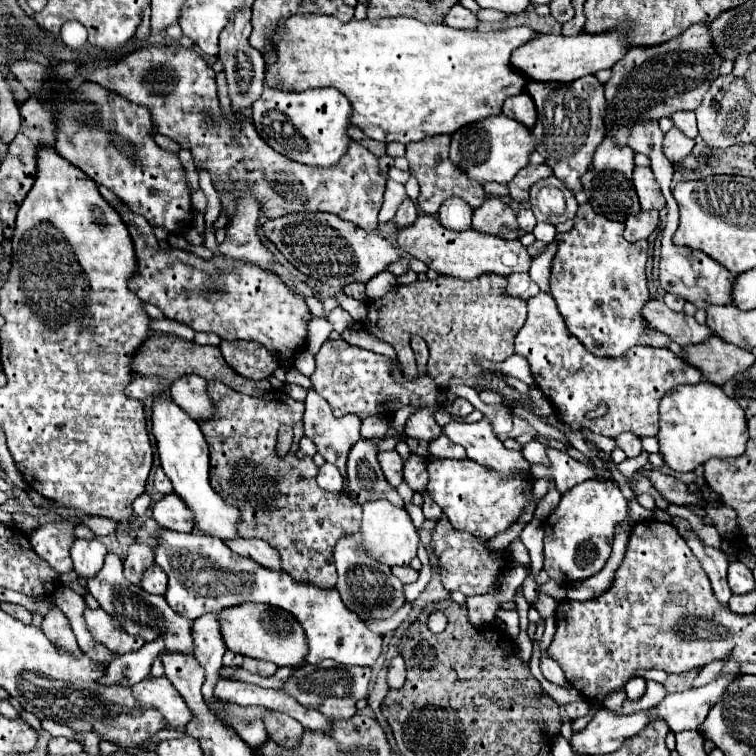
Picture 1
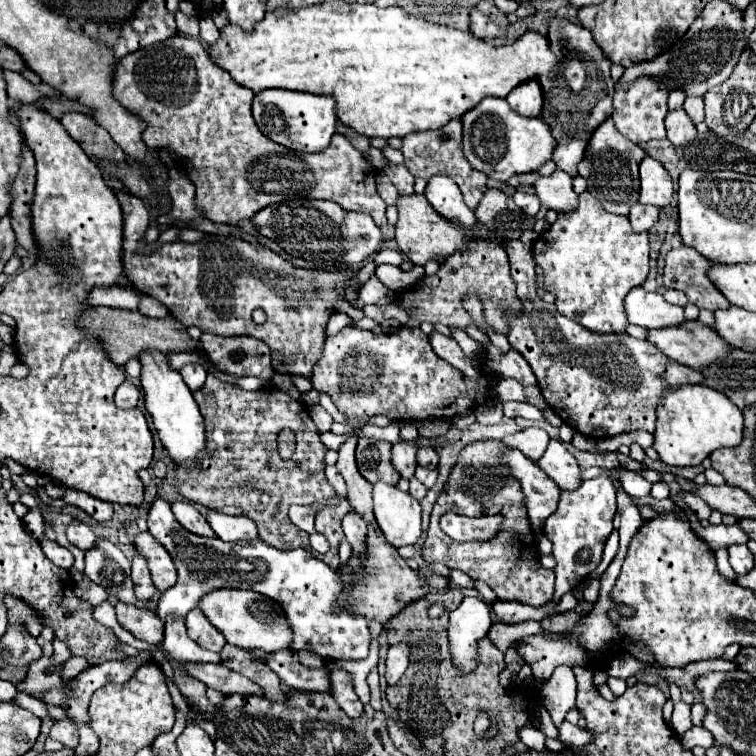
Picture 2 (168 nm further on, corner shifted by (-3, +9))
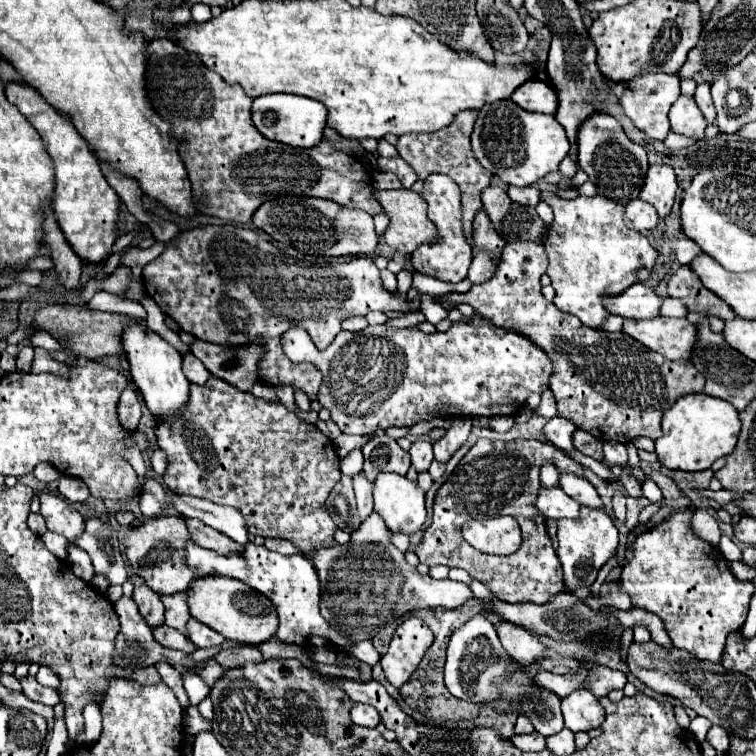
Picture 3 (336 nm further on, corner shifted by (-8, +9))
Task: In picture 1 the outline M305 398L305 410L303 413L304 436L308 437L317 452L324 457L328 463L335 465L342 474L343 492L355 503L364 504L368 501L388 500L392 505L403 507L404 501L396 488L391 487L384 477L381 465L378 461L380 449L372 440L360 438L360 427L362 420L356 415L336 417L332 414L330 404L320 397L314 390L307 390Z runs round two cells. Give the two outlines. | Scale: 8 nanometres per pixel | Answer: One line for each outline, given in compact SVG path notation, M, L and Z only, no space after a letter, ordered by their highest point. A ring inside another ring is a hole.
M307 390L307 392L307 397L305 398L305 410L303 413L304 436L314 442L317 452L324 457L325 461L335 465L338 470L340 470L340 474L342 474L344 480L343 492L345 493L345 496L350 497L351 491L347 480L347 460L348 454L350 454L350 451L352 450L352 446L358 441L361 441L360 423L362 423L362 420L356 415L336 417L332 414L330 404L328 404L323 397L320 397L314 390Z
M372 440L358 441L347 460L347 480L351 491L350 498L355 503L388 500L392 505L403 507L404 501L396 488L391 487L384 477L378 461L380 449Z

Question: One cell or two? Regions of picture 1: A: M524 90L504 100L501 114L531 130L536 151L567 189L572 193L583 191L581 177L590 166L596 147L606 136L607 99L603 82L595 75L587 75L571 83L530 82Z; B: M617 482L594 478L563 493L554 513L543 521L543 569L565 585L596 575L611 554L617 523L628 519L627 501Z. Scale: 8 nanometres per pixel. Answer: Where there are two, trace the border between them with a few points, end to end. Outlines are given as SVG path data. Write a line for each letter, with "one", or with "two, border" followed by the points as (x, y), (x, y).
A: two, border (525, 92), (533, 101), (536, 111), (536, 120), (531, 130)
B: one

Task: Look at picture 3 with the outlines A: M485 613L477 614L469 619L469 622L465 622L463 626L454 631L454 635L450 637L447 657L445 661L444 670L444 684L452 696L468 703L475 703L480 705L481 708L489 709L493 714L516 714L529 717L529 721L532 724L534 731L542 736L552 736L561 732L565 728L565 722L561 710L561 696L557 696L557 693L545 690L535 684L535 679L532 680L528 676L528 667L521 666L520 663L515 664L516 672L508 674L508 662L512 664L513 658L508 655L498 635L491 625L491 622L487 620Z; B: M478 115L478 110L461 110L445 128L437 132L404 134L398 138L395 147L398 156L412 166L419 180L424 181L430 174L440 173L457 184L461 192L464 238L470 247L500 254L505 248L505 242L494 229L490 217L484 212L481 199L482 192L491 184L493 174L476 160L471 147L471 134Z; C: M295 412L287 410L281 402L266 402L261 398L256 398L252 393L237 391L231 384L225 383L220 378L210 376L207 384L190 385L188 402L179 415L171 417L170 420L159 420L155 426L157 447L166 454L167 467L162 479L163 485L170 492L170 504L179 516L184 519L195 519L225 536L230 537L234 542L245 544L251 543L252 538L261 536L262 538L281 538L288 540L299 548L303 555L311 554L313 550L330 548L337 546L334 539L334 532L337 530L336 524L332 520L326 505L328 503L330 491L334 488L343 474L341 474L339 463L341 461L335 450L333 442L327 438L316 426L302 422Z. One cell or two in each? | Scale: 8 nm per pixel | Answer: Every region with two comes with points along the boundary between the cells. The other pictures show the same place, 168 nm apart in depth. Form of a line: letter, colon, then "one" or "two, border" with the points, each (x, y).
A: one
B: two, border (483, 209), (472, 220), (474, 247)
C: two, border (170, 494), (174, 492), (203, 497), (234, 507), (243, 517), (244, 527), (252, 537)

